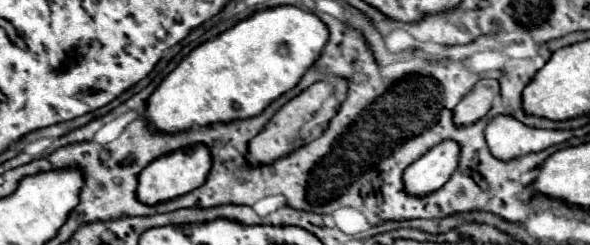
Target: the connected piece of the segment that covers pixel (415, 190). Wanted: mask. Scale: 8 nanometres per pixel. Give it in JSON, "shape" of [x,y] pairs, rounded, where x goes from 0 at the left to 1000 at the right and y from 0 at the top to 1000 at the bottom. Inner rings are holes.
{"shape":[[[753,571],[722,620],[712,653],[685,694],[685,776],[695,800],[719,808],[736,776],[746,776],[776,678],[780,596],[766,571]]]}

